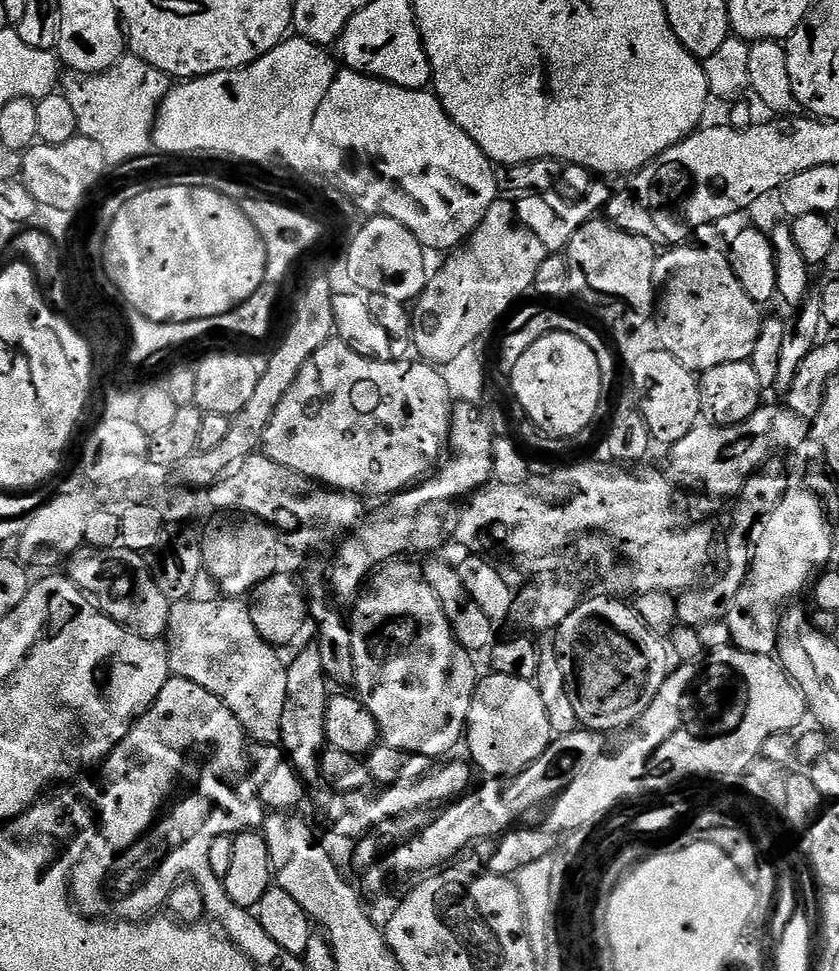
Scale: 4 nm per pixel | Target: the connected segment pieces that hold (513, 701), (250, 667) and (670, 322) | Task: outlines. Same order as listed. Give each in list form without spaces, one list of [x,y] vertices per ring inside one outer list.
[[[492,672],[481,679],[474,690],[474,698],[470,702],[468,727],[466,729],[466,748],[472,755],[471,763],[481,768],[488,778],[507,778],[516,776],[526,770],[548,749],[554,733],[550,726],[550,718],[546,714],[546,706],[542,703],[542,694],[538,694],[535,683],[522,678],[506,678],[506,674]]]
[[[221,598],[214,602],[194,602],[193,600],[177,600],[174,604],[174,615],[170,621],[171,628],[166,636],[168,646],[168,666],[172,676],[181,676],[202,690],[210,690],[226,706],[230,706],[230,714],[238,718],[249,741],[257,744],[280,743],[282,730],[282,710],[286,707],[286,674],[285,661],[280,661],[281,654],[275,647],[259,636],[251,621],[249,605],[240,598]]]
[[[672,246],[656,257],[656,275],[662,281],[658,292],[659,347],[697,374],[726,362],[751,361],[762,323],[761,305],[742,290],[725,253],[688,247]]]

